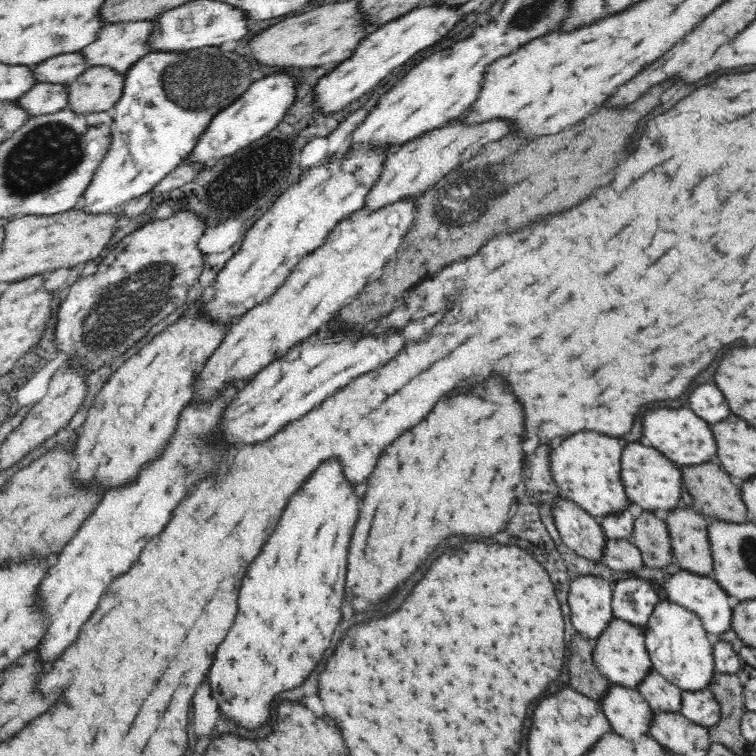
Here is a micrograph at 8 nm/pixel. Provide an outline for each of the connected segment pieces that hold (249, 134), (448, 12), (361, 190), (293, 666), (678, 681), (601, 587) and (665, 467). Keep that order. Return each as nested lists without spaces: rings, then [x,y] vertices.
[[[277,71],[271,75],[267,73],[265,77],[253,82],[248,87],[248,90],[238,96],[232,104],[228,104],[226,108],[222,108],[222,110],[212,116],[210,124],[202,132],[203,134],[198,142],[196,142],[196,146],[186,156],[184,162],[188,163],[188,165],[208,168],[206,163],[210,159],[216,162],[218,159],[232,156],[240,148],[246,148],[254,140],[266,136],[284,118],[286,110],[290,108],[290,104],[294,100],[294,94],[296,94],[294,80],[286,74],[286,71]]]
[[[423,3],[400,18],[368,32],[354,48],[352,56],[348,56],[316,81],[312,87],[314,110],[318,110],[320,114],[332,114],[342,110],[350,102],[362,98],[368,90],[378,86],[394,68],[402,66],[406,60],[410,60],[424,48],[440,42],[440,38],[446,36],[454,28],[454,24],[458,24],[464,18],[464,14],[458,12],[460,10],[456,7],[452,9],[446,5],[440,7]]]
[[[352,144],[341,158],[336,157],[324,164],[307,168],[296,183],[291,184],[272,203],[268,210],[247,229],[243,236],[241,246],[230,258],[224,268],[218,273],[212,288],[201,304],[205,314],[219,322],[232,322],[236,316],[244,314],[247,310],[260,304],[262,300],[272,296],[276,292],[292,268],[300,262],[300,259],[322,244],[332,230],[344,216],[351,215],[354,211],[365,206],[368,193],[375,186],[382,174],[386,157],[392,146],[385,144]]]
[[[336,458],[322,462],[300,486],[300,492],[288,500],[276,532],[270,534],[260,556],[250,564],[246,572],[248,580],[242,582],[238,592],[238,616],[226,640],[216,650],[214,664],[208,672],[210,686],[214,688],[212,696],[220,704],[220,710],[236,724],[254,730],[268,722],[276,694],[300,686],[322,660],[342,618],[340,606],[344,600],[346,556],[358,512],[360,502],[356,490],[342,472],[342,464]]]
[[[661,599],[655,604],[644,629],[645,645],[652,670],[683,691],[696,691],[708,687],[712,674],[716,672],[712,659],[712,638],[694,611]]]
[[[592,574],[570,578],[570,620],[582,635],[598,638],[613,619],[612,588],[613,584],[606,579]]]
[[[628,444],[620,458],[620,479],[629,505],[642,507],[644,511],[672,511],[681,506],[680,494],[684,486],[680,469],[656,448],[642,444]]]

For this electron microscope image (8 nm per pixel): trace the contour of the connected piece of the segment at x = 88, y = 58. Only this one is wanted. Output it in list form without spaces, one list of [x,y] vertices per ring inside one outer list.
[[[149,20],[127,23],[106,23],[100,28],[96,40],[88,44],[88,46],[84,46],[78,53],[84,57],[84,65],[88,69],[92,67],[108,67],[108,69],[114,70],[114,73],[124,75],[126,70],[136,60],[150,53],[150,47],[148,47],[150,32],[152,32],[152,21]]]

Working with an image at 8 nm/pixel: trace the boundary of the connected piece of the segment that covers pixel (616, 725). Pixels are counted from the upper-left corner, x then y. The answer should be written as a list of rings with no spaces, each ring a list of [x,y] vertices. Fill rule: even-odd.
[[[610,684],[599,702],[612,728],[620,736],[636,740],[647,734],[654,712],[638,689]]]

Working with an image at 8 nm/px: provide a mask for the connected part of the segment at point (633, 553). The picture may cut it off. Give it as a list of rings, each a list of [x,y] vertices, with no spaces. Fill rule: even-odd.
[[[607,539],[604,554],[599,559],[602,564],[614,570],[638,570],[644,565],[640,549],[629,539]]]

